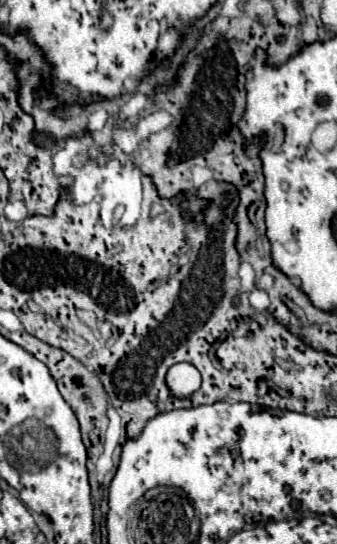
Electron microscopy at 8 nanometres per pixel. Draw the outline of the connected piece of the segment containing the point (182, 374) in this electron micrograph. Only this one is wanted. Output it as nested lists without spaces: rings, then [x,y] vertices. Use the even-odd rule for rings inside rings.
[[[178,362],[168,368],[166,384],[168,384],[168,390],[174,398],[188,398],[200,390],[202,376],[192,364]]]

